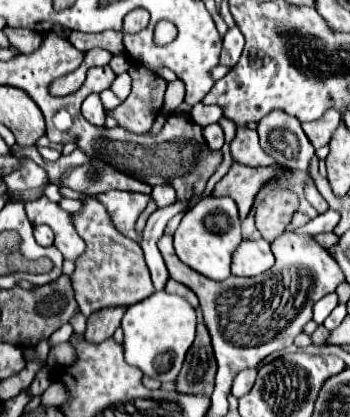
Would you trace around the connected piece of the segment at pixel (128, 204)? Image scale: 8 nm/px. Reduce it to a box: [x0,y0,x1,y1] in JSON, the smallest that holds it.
[96,190,150,242]

